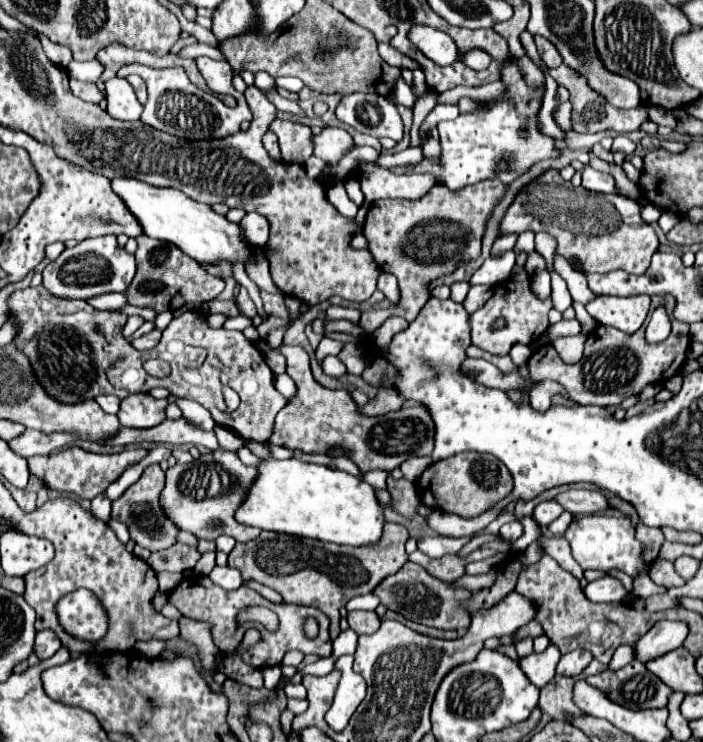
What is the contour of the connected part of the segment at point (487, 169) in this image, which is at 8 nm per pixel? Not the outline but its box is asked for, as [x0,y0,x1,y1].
[389,62,559,190]

